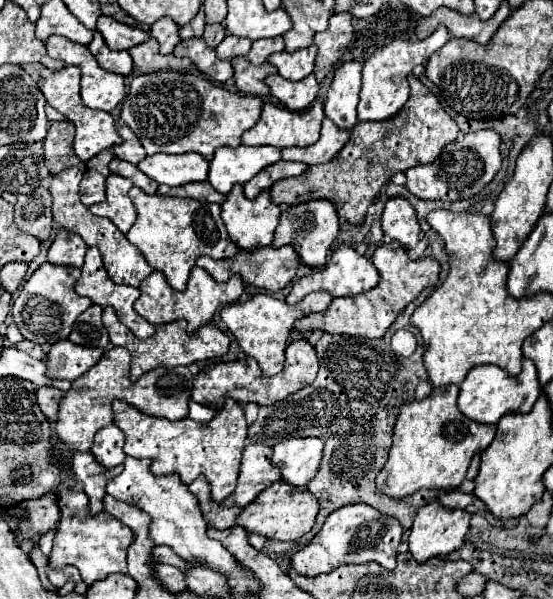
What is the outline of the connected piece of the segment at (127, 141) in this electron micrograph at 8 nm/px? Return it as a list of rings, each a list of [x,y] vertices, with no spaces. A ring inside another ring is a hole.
[[[122,125],[122,127],[118,129],[118,133],[120,133],[120,137],[122,137],[122,145],[116,145],[116,147],[112,149],[118,159],[124,159],[124,161],[136,165],[142,157],[146,157],[146,151],[144,151],[140,139],[138,139],[126,125]]]

